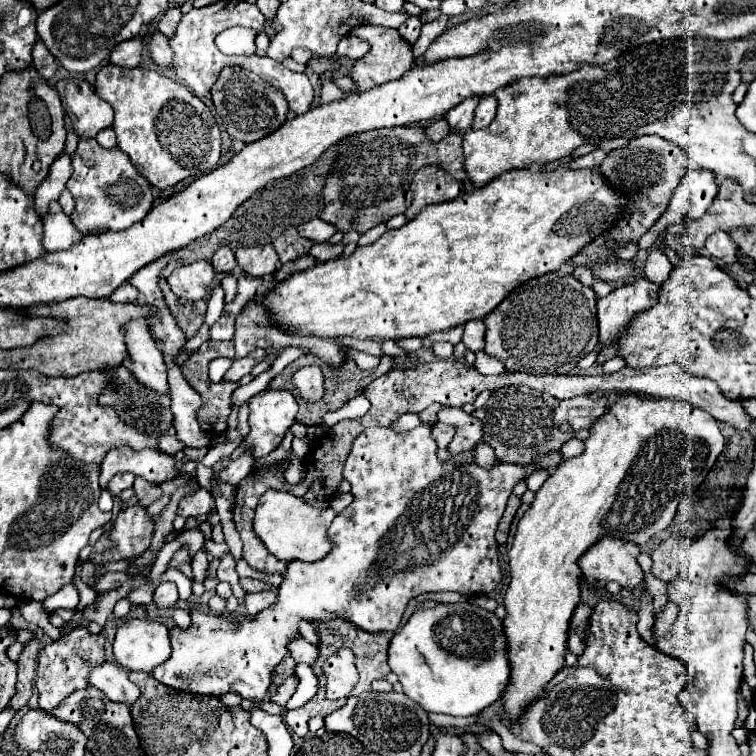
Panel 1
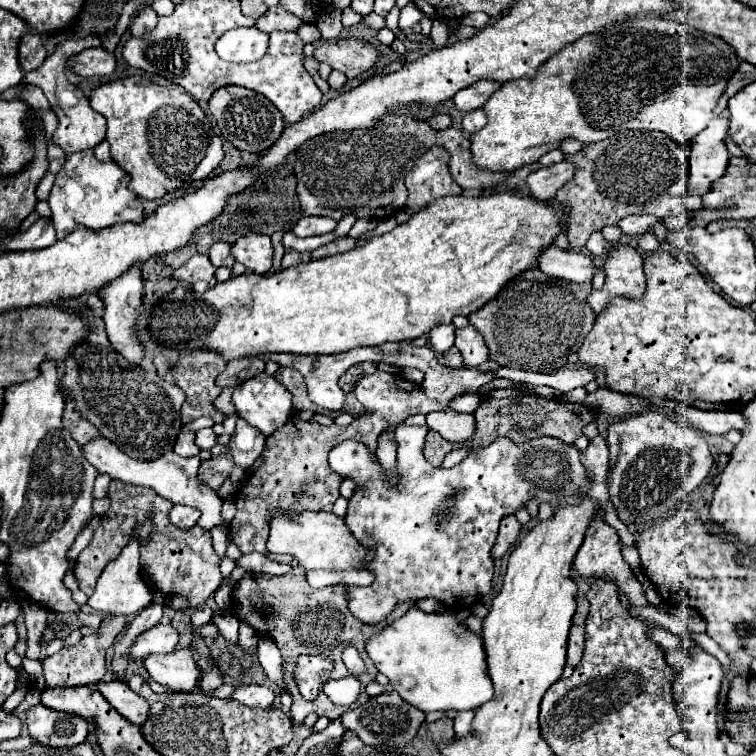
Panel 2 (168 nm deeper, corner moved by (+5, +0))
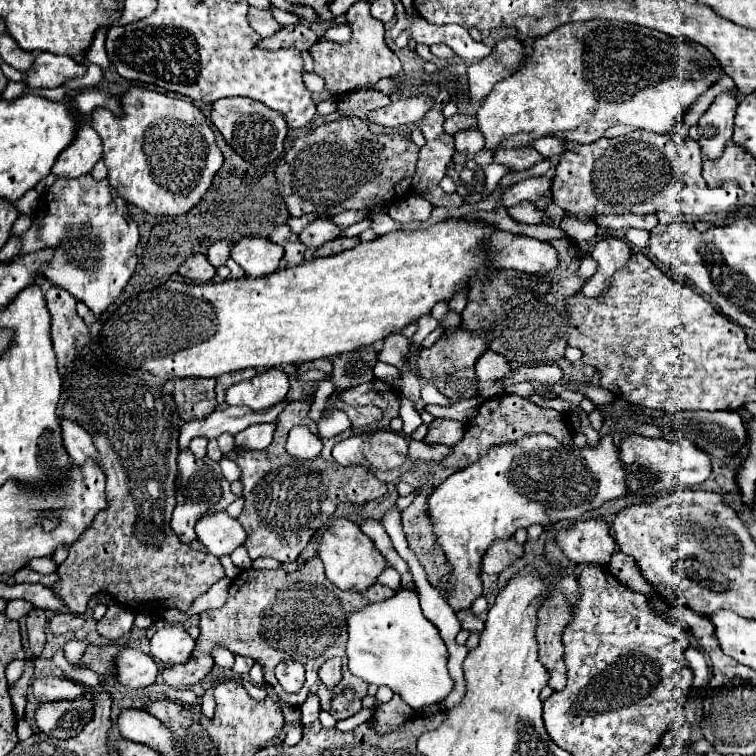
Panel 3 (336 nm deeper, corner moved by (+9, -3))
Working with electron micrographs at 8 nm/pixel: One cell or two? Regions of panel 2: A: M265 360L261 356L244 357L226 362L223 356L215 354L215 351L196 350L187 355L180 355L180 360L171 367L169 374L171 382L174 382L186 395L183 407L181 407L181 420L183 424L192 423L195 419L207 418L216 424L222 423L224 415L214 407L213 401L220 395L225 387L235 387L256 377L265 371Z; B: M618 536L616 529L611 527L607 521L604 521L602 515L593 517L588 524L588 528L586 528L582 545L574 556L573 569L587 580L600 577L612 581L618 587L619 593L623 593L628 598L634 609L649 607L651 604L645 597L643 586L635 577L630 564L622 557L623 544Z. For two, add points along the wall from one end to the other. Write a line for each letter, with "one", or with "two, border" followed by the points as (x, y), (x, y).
A: two, border (227, 362), (214, 380), (222, 388)
B: one

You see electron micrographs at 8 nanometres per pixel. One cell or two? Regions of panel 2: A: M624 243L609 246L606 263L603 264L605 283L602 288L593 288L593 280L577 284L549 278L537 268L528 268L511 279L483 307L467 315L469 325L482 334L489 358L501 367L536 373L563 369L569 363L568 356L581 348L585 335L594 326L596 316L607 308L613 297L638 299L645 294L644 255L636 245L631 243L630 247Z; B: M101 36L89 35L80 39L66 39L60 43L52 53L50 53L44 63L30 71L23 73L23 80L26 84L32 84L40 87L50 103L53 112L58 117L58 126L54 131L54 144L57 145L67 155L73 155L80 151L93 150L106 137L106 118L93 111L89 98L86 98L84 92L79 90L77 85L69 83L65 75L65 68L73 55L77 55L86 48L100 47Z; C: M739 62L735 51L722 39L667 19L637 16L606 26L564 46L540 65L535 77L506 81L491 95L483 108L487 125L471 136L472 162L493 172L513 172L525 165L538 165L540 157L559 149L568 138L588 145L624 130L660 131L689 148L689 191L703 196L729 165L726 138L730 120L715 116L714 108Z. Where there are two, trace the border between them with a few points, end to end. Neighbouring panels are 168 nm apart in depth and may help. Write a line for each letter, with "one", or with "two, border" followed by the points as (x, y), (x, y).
A: two, border (592, 287), (588, 292), (586, 301), (596, 315)
B: one
C: two, border (715, 116), (691, 139), (689, 147)

